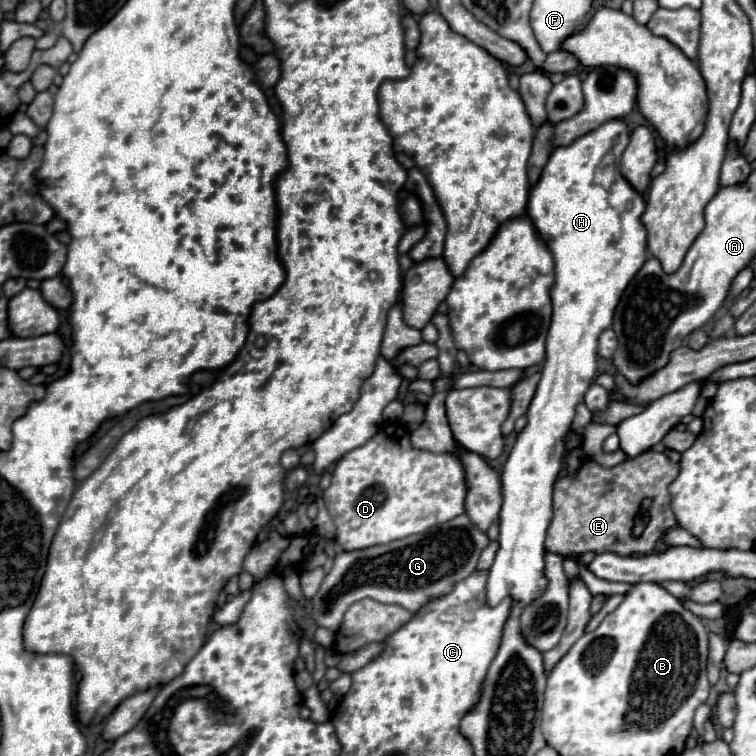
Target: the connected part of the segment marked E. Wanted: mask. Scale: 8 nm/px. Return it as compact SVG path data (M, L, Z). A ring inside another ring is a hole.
M646 451L642 455L638 455L636 459L630 461L622 461L616 467L602 467L592 459L586 459L582 463L582 467L578 469L578 473L574 477L560 477L554 485L554 519L548 527L548 535L546 535L546 551L558 553L562 557L566 555L582 555L588 551L594 553L602 553L602 551L612 551L618 555L632 555L632 553L650 553L656 545L656 541L664 535L664 531L668 529L678 529L678 521L670 509L670 493L668 493L668 485L678 477L680 473L680 465L672 463L668 459L668 455L664 453L656 453L656 451ZM650 497L652 499L652 507L650 507L650 523L646 527L646 531L642 533L640 539L632 537L632 519L634 513L640 505L642 499Z

